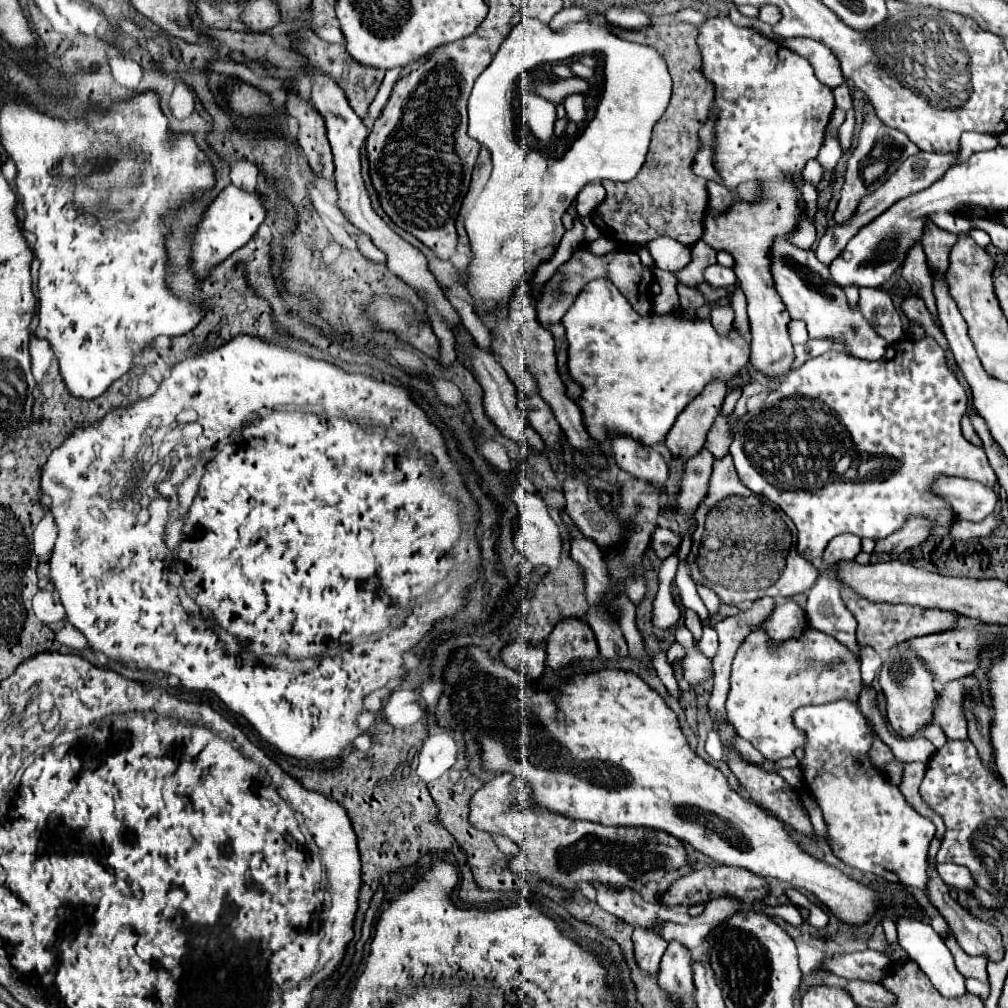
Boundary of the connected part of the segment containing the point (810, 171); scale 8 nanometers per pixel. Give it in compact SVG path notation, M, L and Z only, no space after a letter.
M816 159L808 161L806 164L806 170L802 172L804 176L804 182L810 182L814 188L818 188L822 176L824 176L824 168L820 166Z

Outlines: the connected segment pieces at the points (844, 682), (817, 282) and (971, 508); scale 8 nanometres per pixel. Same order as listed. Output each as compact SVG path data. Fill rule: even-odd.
M808 628L798 644L786 642L778 654L766 650L766 634L762 634L762 630L750 632L736 652L730 682L732 688L726 700L728 722L738 730L738 736L762 752L766 762L792 756L796 748L806 746L806 738L802 738L802 732L794 730L790 722L794 710L806 704L834 702L838 698L858 700L858 690L862 690L858 658L842 650L834 638L818 634L814 628ZM832 658L840 660L834 668L828 666Z
M778 240L772 250L772 274L776 280L776 290L780 292L784 304L792 318L804 320L808 324L810 338L832 340L842 346L842 350L852 358L878 360L886 352L886 340L874 332L872 324L862 318L858 306L850 308L844 288L838 286L826 264L822 264L810 250L798 250L790 240Z
M940 476L934 480L932 490L938 498L946 498L946 502L950 502L958 520L980 522L992 514L998 504L998 494L992 488L966 478Z

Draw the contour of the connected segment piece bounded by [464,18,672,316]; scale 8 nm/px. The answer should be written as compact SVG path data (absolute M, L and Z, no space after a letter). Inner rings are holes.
M522 18L508 34L468 98L468 136L488 148L494 162L492 176L464 222L474 254L474 260L466 268L468 280L464 286L474 298L478 316L496 312L498 304L508 304L518 282L552 258L566 232L560 218L588 182L628 182L640 172L652 128L666 112L670 96L672 78L662 54L652 46L616 36L610 26L580 20L552 30L536 18ZM604 52L604 70L608 70L606 86L598 104L589 107L596 110L594 120L584 126L576 140L570 140L570 148L562 148L564 154L554 156L554 148L540 150L520 144L513 134L512 109L514 82L520 74L542 62L559 63L568 57Z

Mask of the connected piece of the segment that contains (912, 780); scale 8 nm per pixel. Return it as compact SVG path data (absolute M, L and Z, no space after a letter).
M906 764L906 766L904 766L904 778L902 778L900 790L902 790L902 794L906 796L906 800L912 802L912 806L914 806L916 810L922 810L922 814L928 816L928 818L936 824L936 828L938 828L936 838L942 840L946 826L944 826L942 818L940 818L940 816L922 800L922 796L920 796L920 784L922 784L922 780L924 780L924 774L926 774L926 766L924 766L924 764Z

